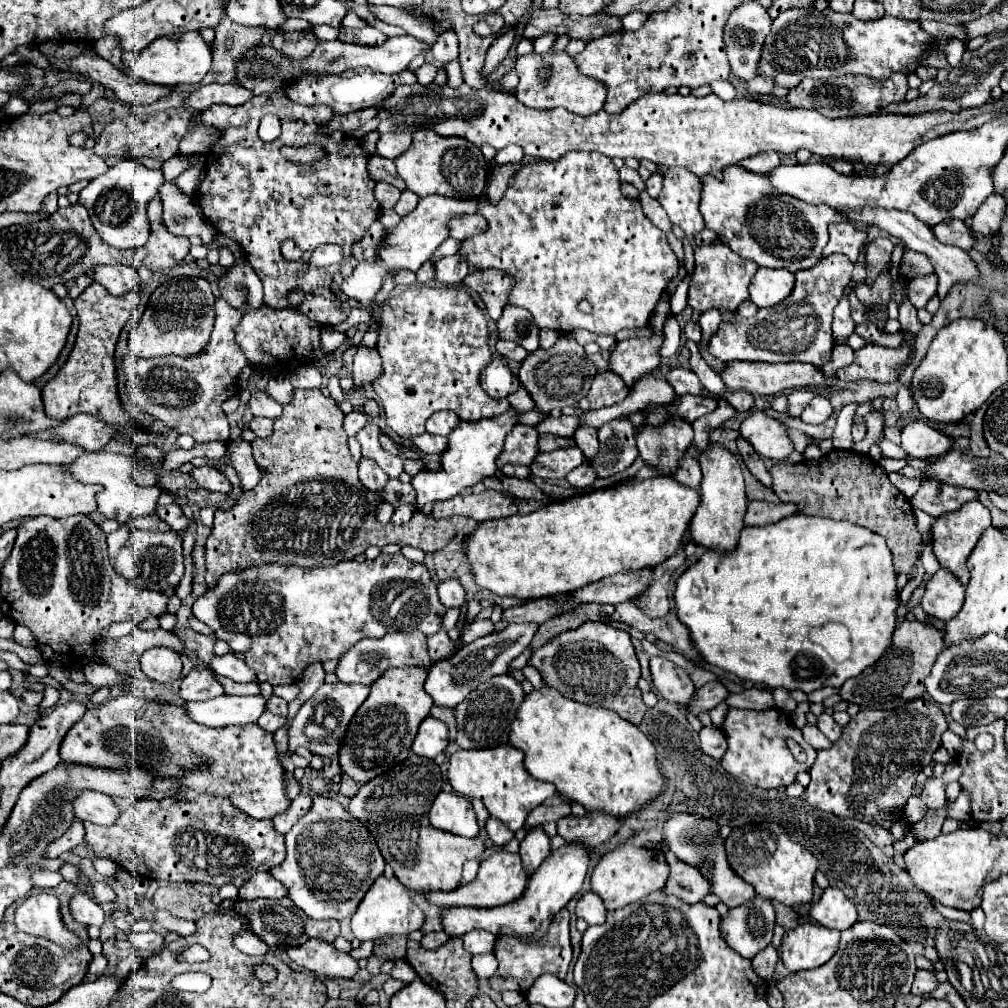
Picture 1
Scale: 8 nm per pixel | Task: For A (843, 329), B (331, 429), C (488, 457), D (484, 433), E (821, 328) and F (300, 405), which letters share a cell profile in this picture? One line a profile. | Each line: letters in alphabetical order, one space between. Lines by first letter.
A
B F
C D
E

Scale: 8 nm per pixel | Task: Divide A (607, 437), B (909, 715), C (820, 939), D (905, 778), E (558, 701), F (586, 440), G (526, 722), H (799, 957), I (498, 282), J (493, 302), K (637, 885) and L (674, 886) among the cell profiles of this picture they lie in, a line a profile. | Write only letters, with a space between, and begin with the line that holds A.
A
B D
C H
E G
F
I J
K
L

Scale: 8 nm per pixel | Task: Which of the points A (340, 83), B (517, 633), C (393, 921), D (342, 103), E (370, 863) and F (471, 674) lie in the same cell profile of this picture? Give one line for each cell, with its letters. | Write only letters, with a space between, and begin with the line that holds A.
A D
B F
C
E

